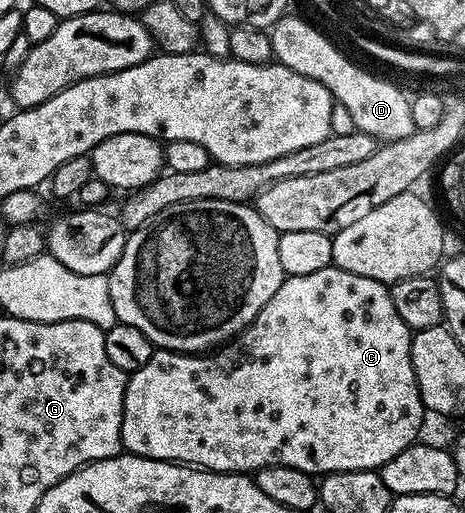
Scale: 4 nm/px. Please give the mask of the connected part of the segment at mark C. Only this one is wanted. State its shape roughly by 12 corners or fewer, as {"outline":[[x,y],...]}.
{"outline":[[286,276],[126,379],[121,446],[380,470],[427,409],[386,285]]}

